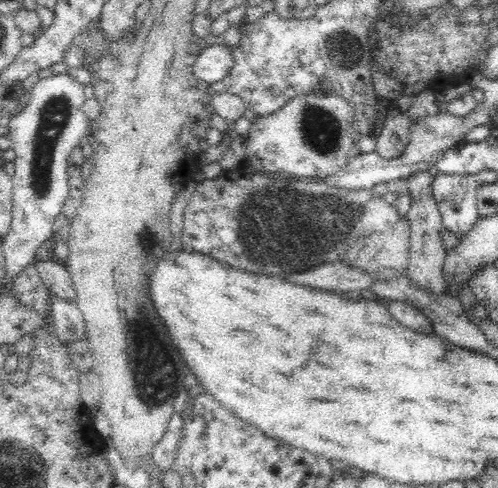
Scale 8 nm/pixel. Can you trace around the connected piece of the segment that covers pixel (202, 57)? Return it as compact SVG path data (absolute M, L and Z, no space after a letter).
M212 41L208 47L201 49L193 64L193 73L204 86L224 81L233 67L234 57L229 47Z

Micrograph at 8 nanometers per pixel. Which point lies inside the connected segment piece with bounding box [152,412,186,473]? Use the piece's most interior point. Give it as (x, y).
(163, 454)

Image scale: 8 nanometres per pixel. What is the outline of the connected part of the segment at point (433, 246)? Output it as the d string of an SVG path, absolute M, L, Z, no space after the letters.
M424 171L412 174L410 178L405 179L408 182L408 194L413 199L405 215L410 223L409 261L406 273L411 284L428 292L442 294L447 292L447 284L443 277L443 264L448 251L444 248L440 236L443 222L441 212L432 194L434 178L428 171Z

